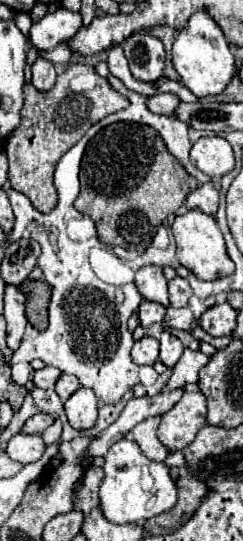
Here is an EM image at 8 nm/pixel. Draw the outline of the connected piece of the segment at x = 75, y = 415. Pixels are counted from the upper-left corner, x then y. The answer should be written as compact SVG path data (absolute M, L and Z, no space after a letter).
M77 389L67 401L65 401L65 415L69 419L69 425L77 431L91 429L97 423L97 399L91 389Z

